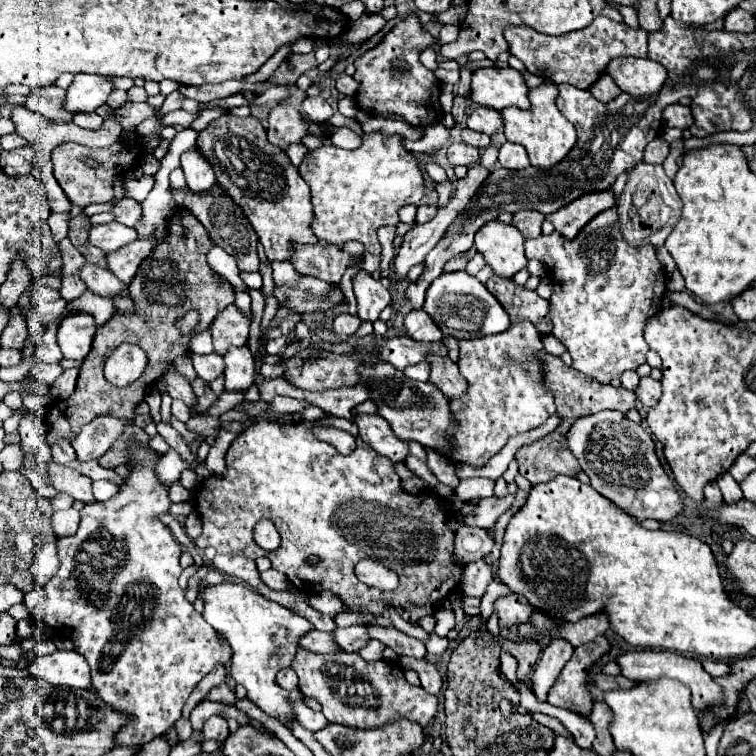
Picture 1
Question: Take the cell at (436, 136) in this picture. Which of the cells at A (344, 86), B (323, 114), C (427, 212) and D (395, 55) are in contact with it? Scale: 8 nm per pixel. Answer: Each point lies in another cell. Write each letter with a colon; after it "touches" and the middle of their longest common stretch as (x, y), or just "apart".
A: apart
B: apart
C: apart
D: touches (431, 124)

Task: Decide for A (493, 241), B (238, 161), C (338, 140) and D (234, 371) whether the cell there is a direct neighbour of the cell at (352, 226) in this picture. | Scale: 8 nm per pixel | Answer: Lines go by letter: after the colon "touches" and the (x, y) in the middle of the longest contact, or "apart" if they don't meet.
A: apart
B: touches (311, 203)
C: touches (347, 148)
D: apart

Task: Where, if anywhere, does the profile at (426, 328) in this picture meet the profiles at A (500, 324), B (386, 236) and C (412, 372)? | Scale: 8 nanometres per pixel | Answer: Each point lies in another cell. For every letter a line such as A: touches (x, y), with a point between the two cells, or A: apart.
A: touches (433, 321)
B: apart
C: apart

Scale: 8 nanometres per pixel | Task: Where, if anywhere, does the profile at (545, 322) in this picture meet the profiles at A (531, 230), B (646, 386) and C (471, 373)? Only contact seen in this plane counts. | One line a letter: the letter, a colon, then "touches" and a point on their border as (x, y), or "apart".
A: apart
B: apart
C: touches (530, 322)

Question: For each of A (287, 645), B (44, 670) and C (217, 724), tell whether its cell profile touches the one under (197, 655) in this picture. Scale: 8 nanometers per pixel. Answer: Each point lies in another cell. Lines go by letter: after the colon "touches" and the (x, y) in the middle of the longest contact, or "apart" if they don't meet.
A: touches (230, 648)
B: touches (87, 663)
C: apart

